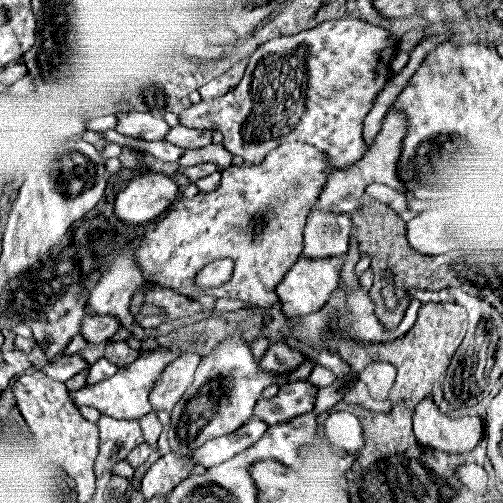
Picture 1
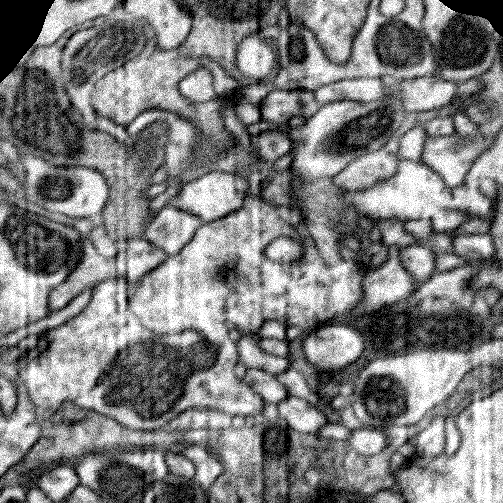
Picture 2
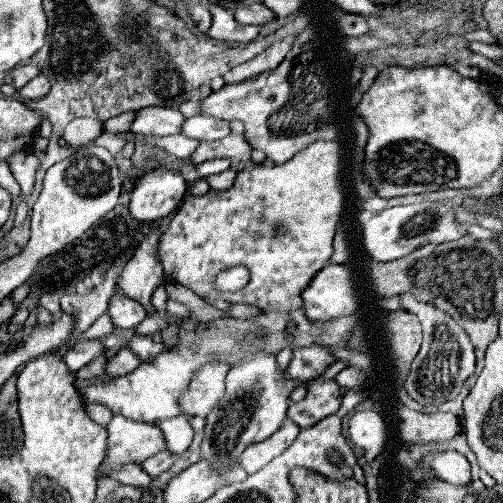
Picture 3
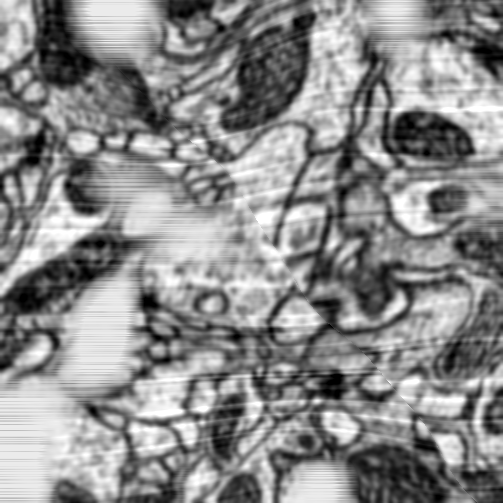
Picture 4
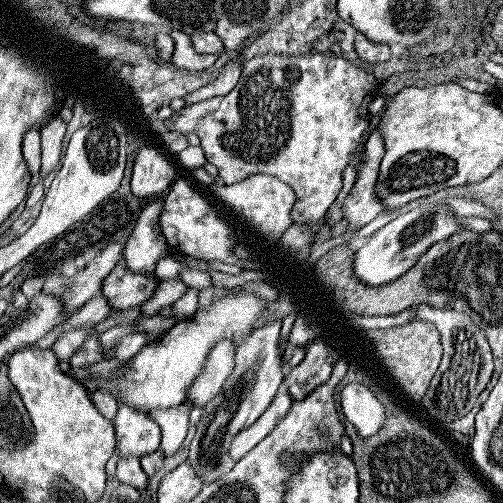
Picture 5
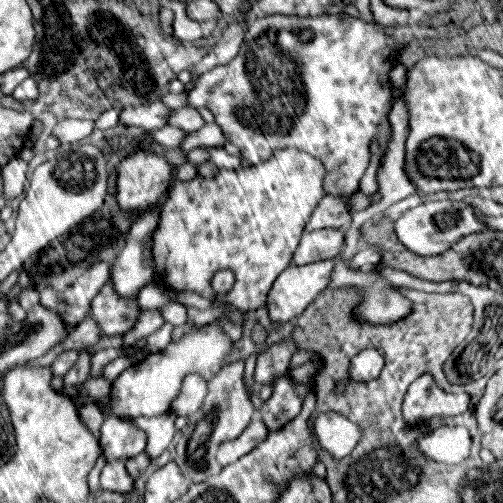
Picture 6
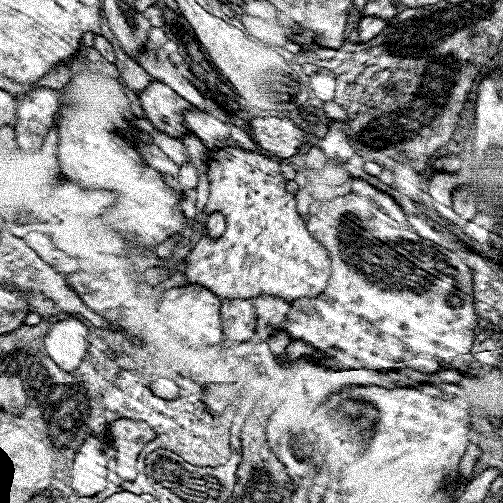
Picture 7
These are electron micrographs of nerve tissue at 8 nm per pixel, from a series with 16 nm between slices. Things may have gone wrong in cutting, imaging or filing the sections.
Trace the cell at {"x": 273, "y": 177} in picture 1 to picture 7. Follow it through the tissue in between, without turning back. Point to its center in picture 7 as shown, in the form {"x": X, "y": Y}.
{"x": 259, "y": 241}

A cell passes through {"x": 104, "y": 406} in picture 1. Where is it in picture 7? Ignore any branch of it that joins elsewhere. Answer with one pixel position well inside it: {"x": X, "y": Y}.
{"x": 92, "y": 150}

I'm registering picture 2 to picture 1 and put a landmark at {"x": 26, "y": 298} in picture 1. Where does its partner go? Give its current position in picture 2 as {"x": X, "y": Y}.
{"x": 459, "y": 331}

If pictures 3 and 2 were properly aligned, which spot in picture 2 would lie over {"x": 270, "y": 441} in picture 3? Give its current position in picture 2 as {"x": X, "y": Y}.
{"x": 344, "y": 96}

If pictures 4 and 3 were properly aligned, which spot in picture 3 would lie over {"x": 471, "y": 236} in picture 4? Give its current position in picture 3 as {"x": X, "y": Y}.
{"x": 426, "y": 263}

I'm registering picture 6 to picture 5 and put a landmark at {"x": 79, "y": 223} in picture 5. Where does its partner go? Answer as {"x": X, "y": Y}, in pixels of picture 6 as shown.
{"x": 59, "y": 239}

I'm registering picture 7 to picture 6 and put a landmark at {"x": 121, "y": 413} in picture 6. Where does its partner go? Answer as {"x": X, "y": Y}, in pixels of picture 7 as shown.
{"x": 61, "y": 115}

